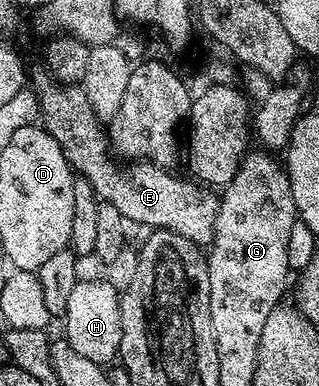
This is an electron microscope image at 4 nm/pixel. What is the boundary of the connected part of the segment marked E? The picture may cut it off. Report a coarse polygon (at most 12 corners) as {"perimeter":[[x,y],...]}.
{"perimeter":[[32,73],[40,123],[126,221],[212,245],[216,191],[158,164],[120,168],[84,87]]}

